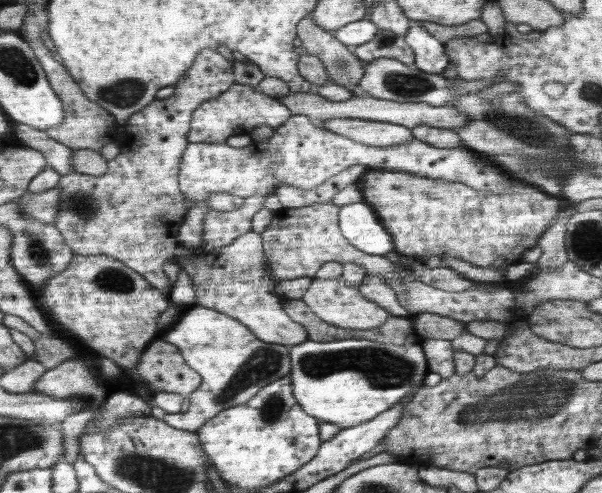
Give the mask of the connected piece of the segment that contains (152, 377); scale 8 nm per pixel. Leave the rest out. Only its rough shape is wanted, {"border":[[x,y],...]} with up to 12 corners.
{"border":[[160,336],[133,376],[149,389],[187,397],[202,382]]}

